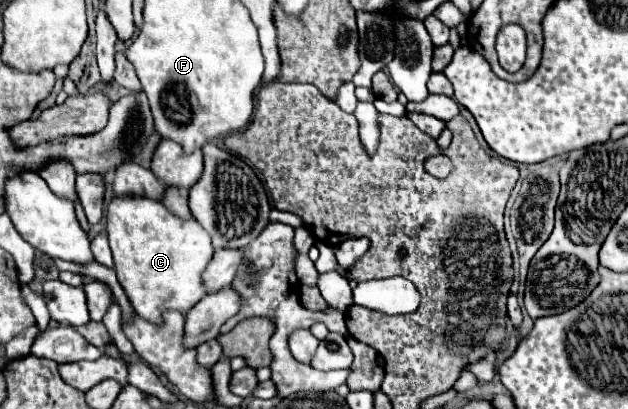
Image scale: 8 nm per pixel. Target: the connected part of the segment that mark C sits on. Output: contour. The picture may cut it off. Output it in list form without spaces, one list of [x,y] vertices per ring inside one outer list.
[[[126,195],[114,197],[108,203],[106,233],[118,281],[142,319],[162,323],[164,309],[186,313],[206,295],[200,275],[210,263],[214,249],[210,235],[206,235],[198,221],[170,215],[160,201]]]

